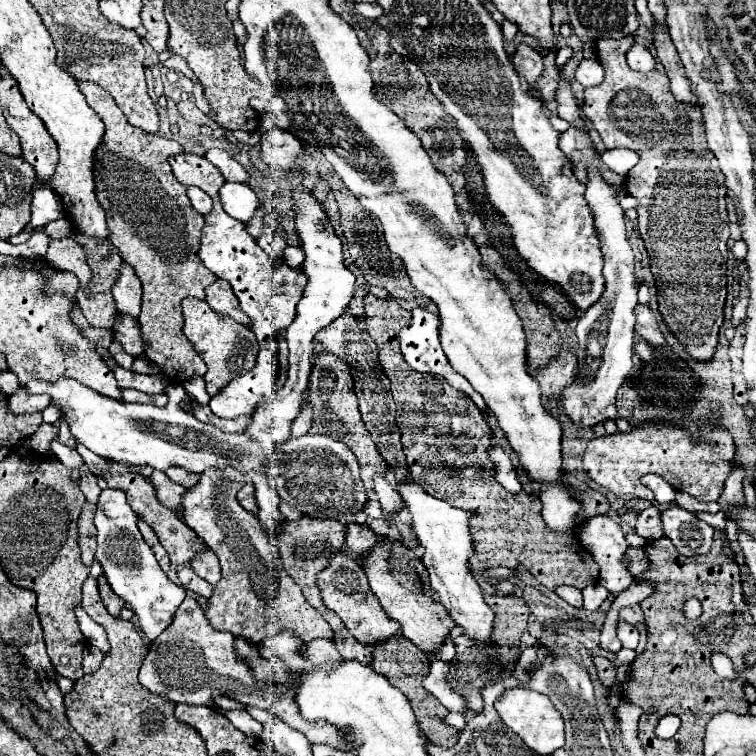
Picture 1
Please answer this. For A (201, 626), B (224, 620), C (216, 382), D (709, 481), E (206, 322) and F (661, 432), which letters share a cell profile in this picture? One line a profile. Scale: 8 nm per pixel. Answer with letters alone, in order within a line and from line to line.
A
B
C E
D F

